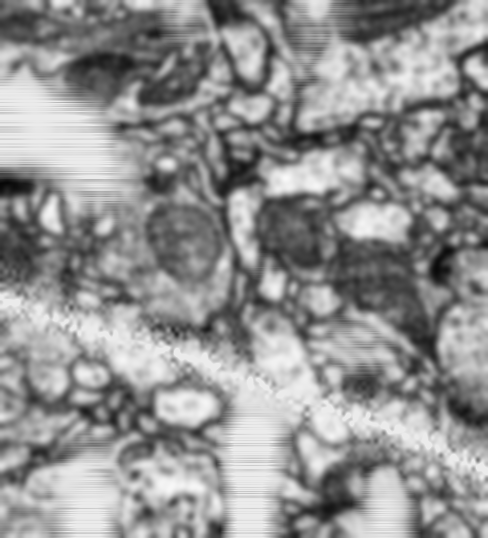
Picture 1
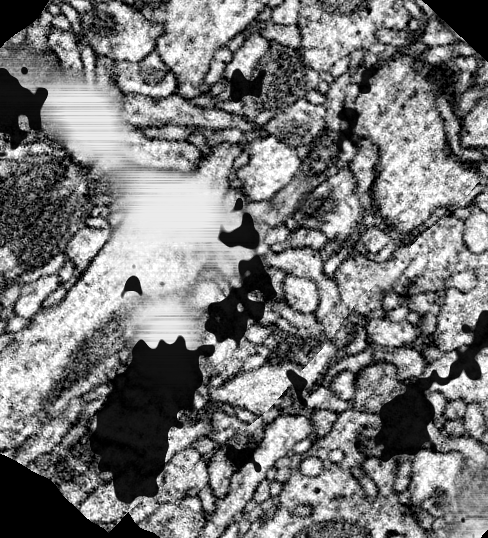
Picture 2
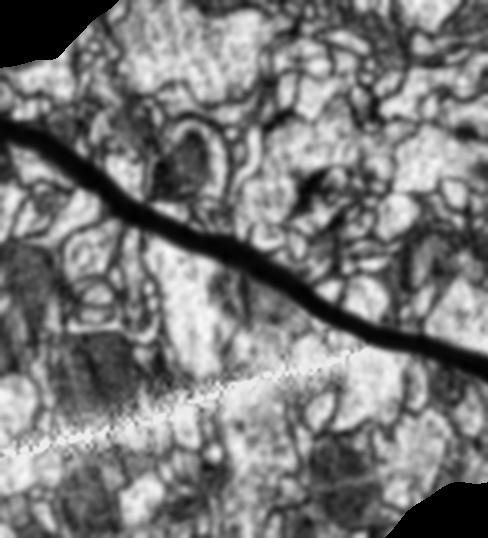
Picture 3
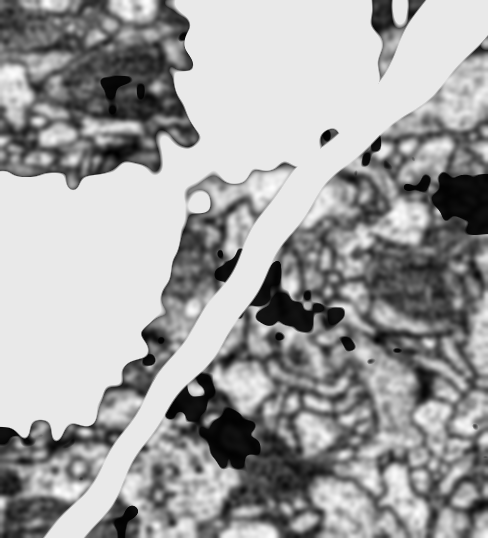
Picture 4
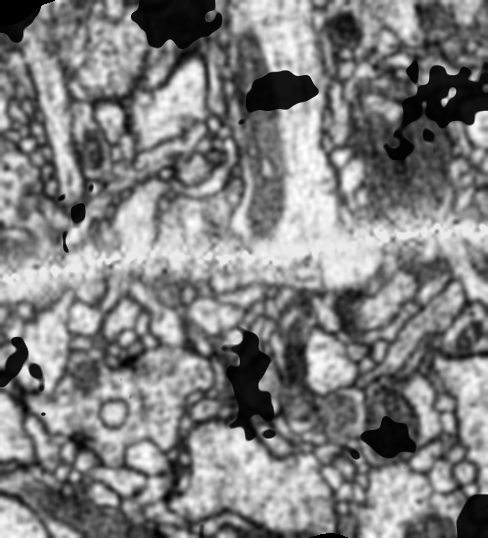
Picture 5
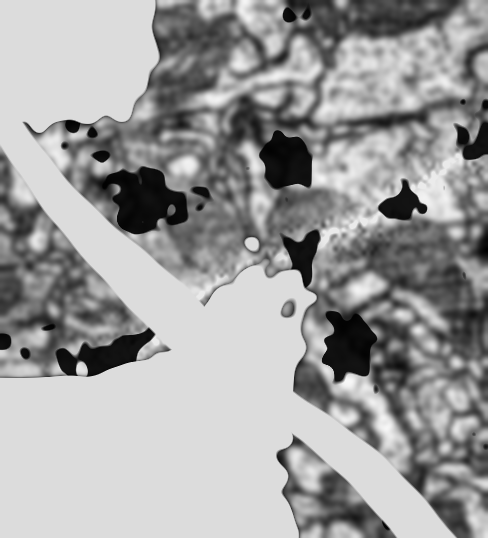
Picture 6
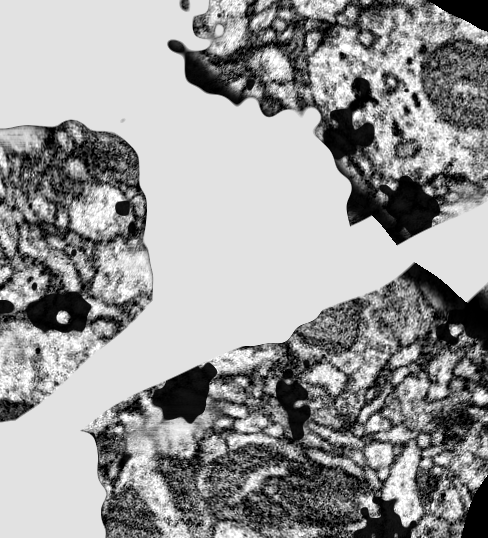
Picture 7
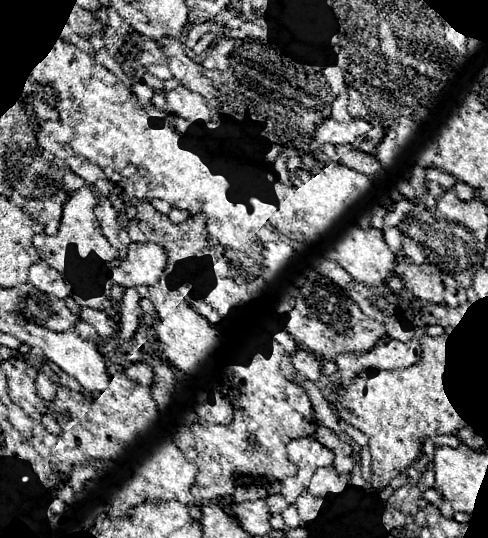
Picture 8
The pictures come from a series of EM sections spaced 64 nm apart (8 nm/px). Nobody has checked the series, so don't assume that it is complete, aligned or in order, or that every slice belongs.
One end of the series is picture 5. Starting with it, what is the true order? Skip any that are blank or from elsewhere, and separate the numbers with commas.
5, 2, 8, 3, 4, 7, 1, 6

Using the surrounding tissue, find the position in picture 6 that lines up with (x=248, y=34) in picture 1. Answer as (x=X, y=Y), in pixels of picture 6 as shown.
(x=276, y=21)

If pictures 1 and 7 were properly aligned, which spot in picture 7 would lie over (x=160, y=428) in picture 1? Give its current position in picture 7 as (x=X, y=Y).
(x=354, y=165)

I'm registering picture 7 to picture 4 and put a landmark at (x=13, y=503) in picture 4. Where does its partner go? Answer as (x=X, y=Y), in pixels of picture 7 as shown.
(x=484, y=128)

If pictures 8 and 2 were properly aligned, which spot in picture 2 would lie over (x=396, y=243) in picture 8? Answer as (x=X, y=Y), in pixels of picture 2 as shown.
(x=269, y=128)

